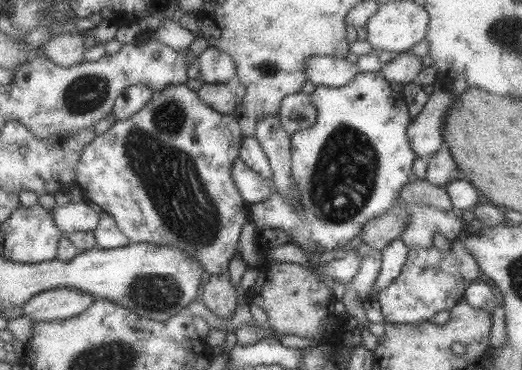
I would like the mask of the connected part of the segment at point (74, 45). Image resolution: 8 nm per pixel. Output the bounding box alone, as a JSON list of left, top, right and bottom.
[40,31,84,67]

